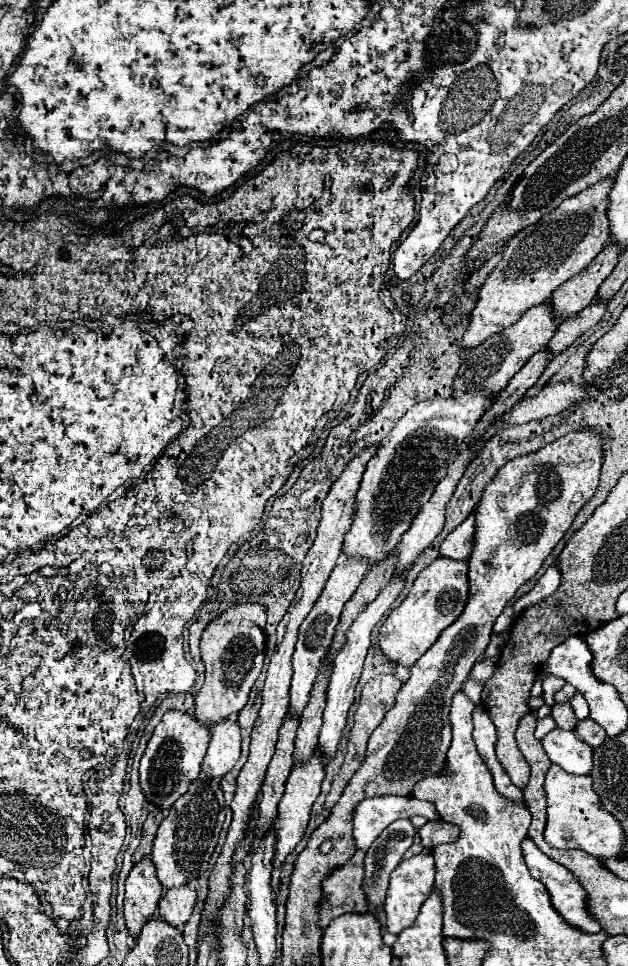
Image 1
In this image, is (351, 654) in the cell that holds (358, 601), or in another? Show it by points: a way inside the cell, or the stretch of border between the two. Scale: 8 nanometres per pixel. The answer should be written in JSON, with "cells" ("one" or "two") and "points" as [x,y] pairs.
{"cells":"two","points":[[334,664],[336,655],[347,643],[347,634],[352,623],[356,622],[357,616],[364,612],[365,608],[373,600],[376,600],[377,596]]}

